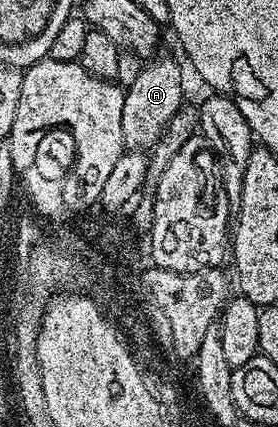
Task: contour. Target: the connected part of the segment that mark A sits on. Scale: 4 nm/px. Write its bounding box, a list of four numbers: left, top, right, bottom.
[123,56,183,151]

